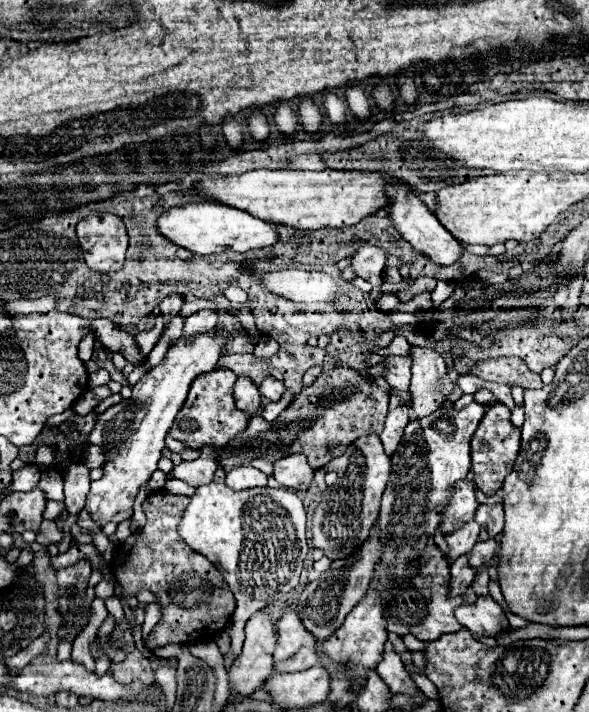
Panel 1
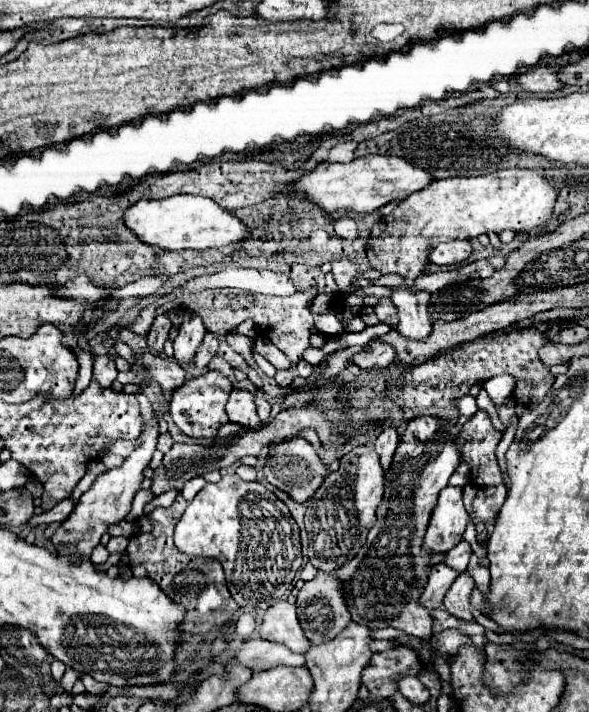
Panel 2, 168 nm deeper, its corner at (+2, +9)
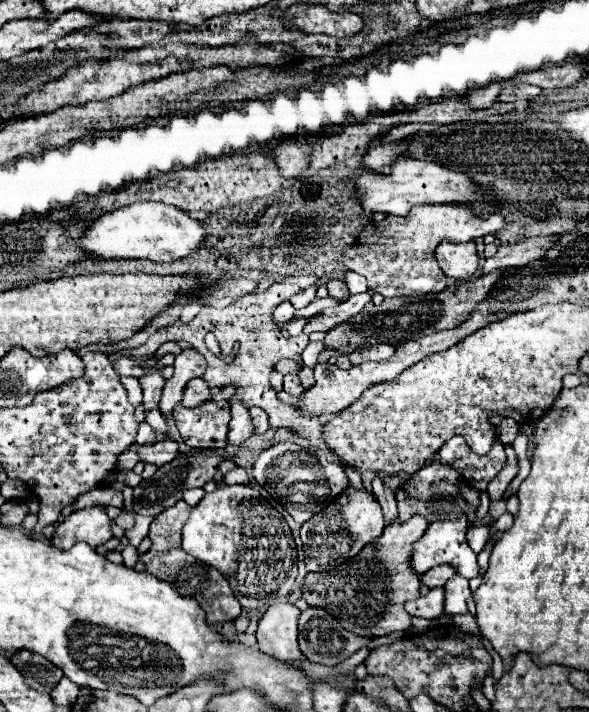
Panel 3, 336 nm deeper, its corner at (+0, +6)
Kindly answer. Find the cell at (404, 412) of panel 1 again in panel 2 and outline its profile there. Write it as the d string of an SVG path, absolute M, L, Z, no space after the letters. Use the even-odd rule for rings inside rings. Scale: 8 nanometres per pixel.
M386 427L380 435L378 435L378 441L376 441L376 453L378 453L378 459L380 459L380 465L384 469L384 473L388 471L390 463L392 463L392 457L394 457L394 451L398 447L400 439L398 439L398 431L394 427Z

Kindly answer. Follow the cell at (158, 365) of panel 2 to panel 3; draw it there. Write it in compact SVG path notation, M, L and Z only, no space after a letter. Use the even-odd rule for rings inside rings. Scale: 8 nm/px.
M194 378L192 382L188 382L188 386L184 388L184 404L182 406L198 406L206 400L210 400L212 394L210 394L210 386L202 380L202 378Z

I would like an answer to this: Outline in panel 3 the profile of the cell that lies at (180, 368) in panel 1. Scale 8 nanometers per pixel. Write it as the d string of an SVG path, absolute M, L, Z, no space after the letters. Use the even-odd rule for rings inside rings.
M92 506L72 512L54 532L52 544L60 550L72 548L76 542L86 542L92 548L106 544L112 538L112 520L108 518L106 506Z

